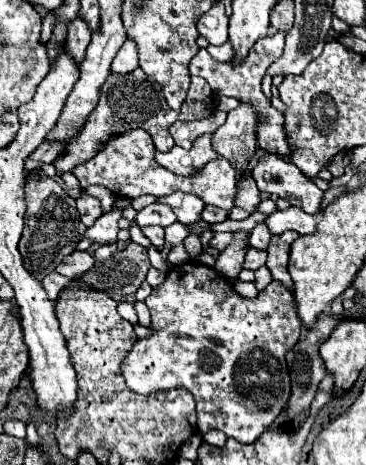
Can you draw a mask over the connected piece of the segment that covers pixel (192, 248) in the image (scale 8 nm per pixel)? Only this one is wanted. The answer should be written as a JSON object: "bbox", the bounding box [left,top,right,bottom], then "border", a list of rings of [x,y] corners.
{"bbox":[183,235,203,259],"border":[[[189,235],[189,237],[183,241],[183,245],[185,245],[185,251],[187,251],[187,255],[189,255],[191,259],[199,257],[199,253],[203,251],[203,245],[201,245],[199,235]]]}

